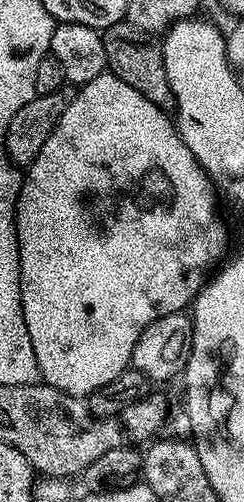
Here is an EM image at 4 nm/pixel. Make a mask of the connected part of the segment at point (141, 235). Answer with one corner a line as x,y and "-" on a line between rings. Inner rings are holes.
107,70
98,78
79,85
77,92
80,93
73,100
71,97
65,103
62,118
58,118
58,126
54,126
50,138
46,138
46,146
42,146
42,150
38,150
38,158
34,158
34,162
27,165
26,172
28,172
28,177
26,175
23,177
20,186
20,199
16,201
16,241
18,242
18,250
20,251
20,301
22,302
22,314
26,318
26,330
30,330
30,346
34,346
34,358
38,358
40,380
71,396
87,398
92,391
98,390
100,386
105,386
108,382
112,382
114,378
118,378
123,371
130,368
134,346
138,342
138,338
142,338
142,334
155,320
163,316
169,316
175,312
184,312
191,305
196,295
200,293
200,289
204,287
206,281
209,279
210,273
225,259
224,251
228,248
228,232
224,229
224,224
220,221
219,214
216,213
217,193
214,191
212,177
206,175
200,163
194,158
194,154
190,154
186,142
182,142
180,133
176,130
173,117
165,109
154,106
154,102
150,102
150,98
146,98
137,88
126,86
126,82
122,82
122,78
118,78
113,72

